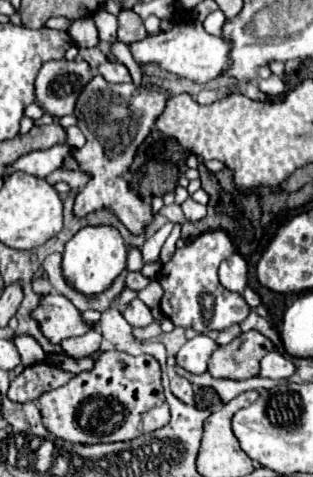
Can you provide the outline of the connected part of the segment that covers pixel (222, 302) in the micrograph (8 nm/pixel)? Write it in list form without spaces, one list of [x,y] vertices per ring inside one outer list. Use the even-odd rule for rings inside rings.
[[[210,230],[200,234],[192,244],[176,250],[170,262],[166,262],[160,270],[156,280],[160,282],[164,296],[160,308],[164,316],[172,320],[174,326],[180,328],[194,328],[200,334],[208,334],[212,330],[226,330],[232,324],[240,324],[246,320],[250,308],[240,294],[228,292],[218,282],[218,266],[222,260],[234,254],[234,246],[230,238],[222,230]],[[198,296],[200,296],[200,310],[198,310]]]

